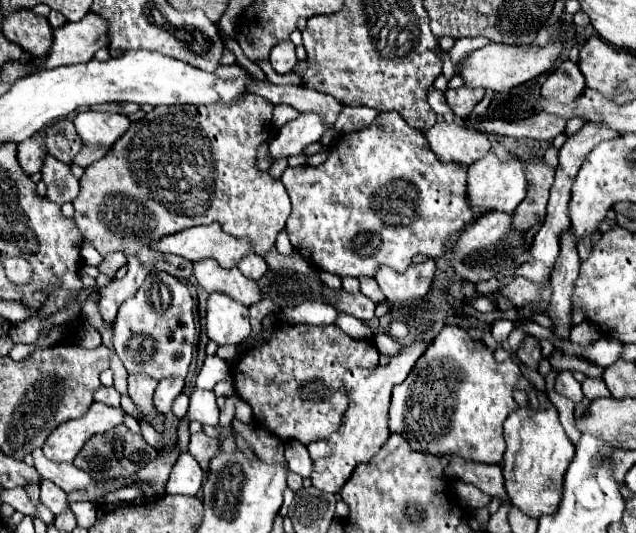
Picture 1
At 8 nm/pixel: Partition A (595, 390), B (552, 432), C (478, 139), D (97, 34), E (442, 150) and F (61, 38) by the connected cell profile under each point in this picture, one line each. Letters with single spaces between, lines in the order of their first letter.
A
B
C E
D F

